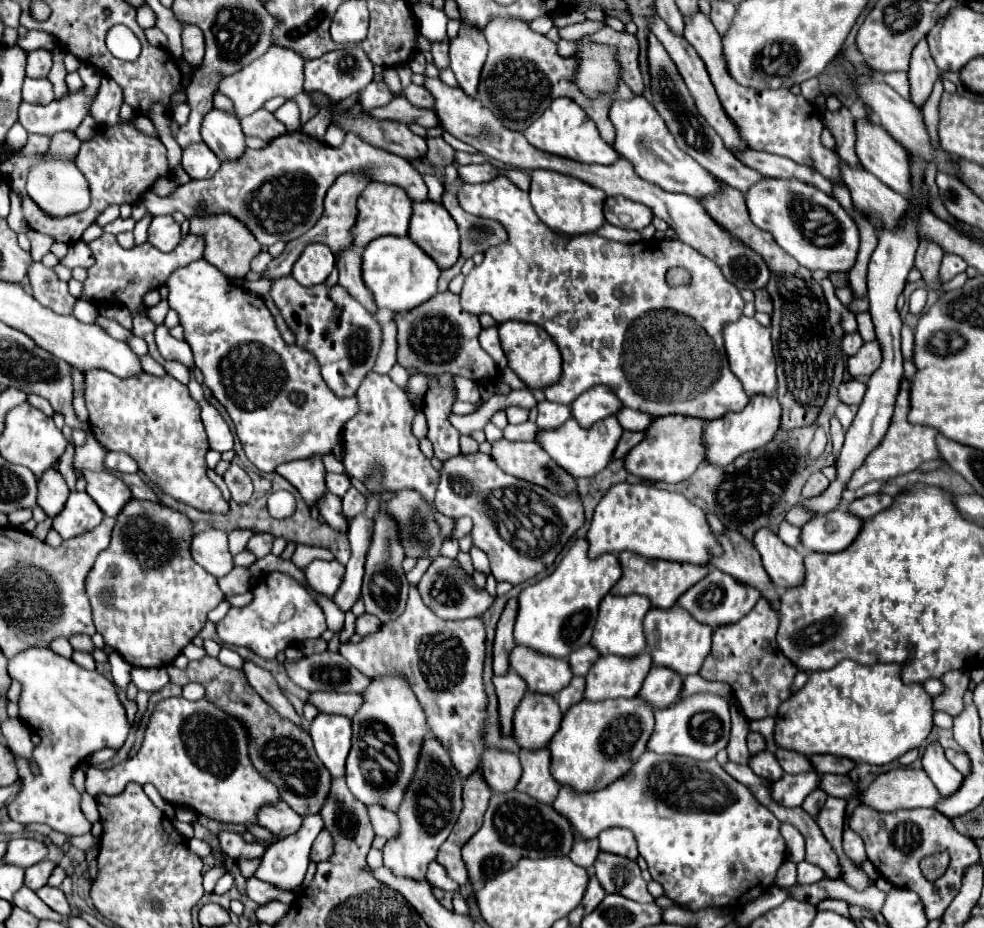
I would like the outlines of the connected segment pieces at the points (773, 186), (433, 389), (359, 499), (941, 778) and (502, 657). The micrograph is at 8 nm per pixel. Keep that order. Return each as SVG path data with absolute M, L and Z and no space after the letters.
M766 177L748 189L746 207L752 223L762 231L772 233L774 241L806 269L822 269L826 273L846 273L852 269L860 245L858 227L828 193L794 177Z
M444 373L440 377L430 377L430 387L424 395L424 415L428 419L428 439L434 445L434 457L446 461L460 453L458 445L458 429L454 429L448 421L452 413L452 403L456 401L452 375Z
M350 487L348 493L342 497L342 503L344 503L344 515L352 519L356 517L356 513L360 513L360 509L364 509L364 495L356 487Z
M934 741L926 747L924 757L922 757L922 765L942 795L954 793L958 789L958 785L962 781L962 773L956 771L954 765L948 765L948 761L944 757L944 749L940 743Z
M512 597L506 603L496 627L496 639L494 639L494 673L496 675L504 675L510 669L508 657L510 657L510 651L516 647L516 641L512 635L516 615L518 615L518 599Z

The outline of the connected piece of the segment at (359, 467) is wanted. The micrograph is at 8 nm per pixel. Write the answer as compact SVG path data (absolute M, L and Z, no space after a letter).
M372 371L364 377L356 397L358 413L346 423L342 433L346 445L346 471L358 481L364 481L364 477L368 477L368 469L372 469L372 465L380 465L384 469L386 491L410 487L420 491L426 501L432 501L436 493L438 471L430 465L430 459L424 457L418 439L412 433L412 419L416 411L412 409L406 393L398 385L394 385L388 375L378 375Z

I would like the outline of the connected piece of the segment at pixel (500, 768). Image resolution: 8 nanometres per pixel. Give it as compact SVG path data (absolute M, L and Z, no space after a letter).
M488 747L484 751L482 771L484 771L484 779L488 779L490 789L500 791L500 793L514 789L522 775L518 755L512 751L498 749L498 747Z

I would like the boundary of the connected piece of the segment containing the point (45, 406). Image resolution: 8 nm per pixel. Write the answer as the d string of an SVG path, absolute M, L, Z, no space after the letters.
M28 394L27 401L29 402L30 405L40 409L47 416L52 417L54 415L54 409L52 408L50 403L43 397L40 397L35 394Z

